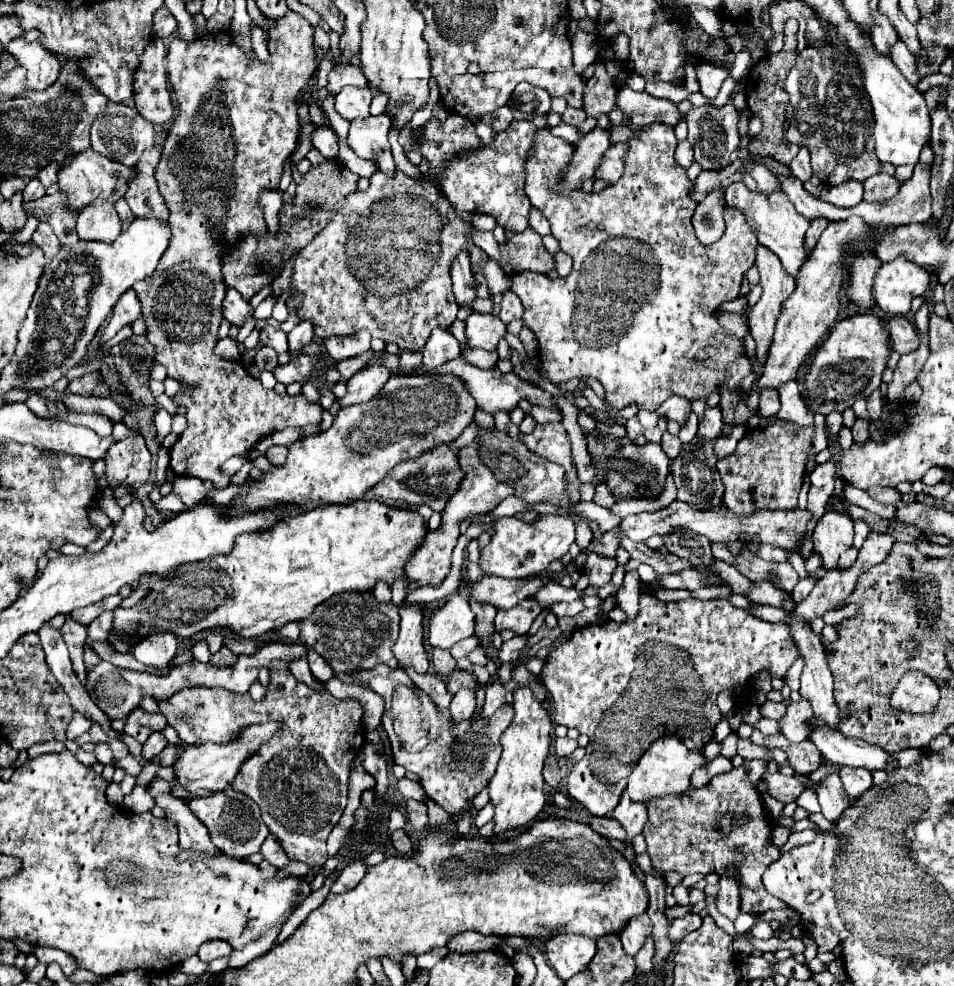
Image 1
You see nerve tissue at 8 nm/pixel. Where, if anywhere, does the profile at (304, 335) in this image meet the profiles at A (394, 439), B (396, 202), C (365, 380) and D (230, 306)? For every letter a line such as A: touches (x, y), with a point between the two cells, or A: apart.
A: apart
B: touches (311, 325)
C: apart
D: apart

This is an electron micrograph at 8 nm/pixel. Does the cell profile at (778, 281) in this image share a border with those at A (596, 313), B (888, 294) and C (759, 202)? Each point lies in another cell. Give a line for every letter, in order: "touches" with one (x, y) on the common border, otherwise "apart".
A: touches (756, 254)
B: apart
C: touches (778, 259)

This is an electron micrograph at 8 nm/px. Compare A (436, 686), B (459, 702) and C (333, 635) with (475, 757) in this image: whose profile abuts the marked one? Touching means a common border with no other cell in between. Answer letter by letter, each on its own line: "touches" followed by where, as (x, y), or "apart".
A: touches (432, 700)
B: touches (460, 721)
C: touches (378, 665)

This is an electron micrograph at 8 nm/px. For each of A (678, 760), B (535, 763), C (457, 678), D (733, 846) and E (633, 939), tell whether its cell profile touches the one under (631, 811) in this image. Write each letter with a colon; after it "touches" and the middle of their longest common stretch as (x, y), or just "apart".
A: touches (634, 799)
B: apart
C: apart
D: touches (646, 817)
E: apart

